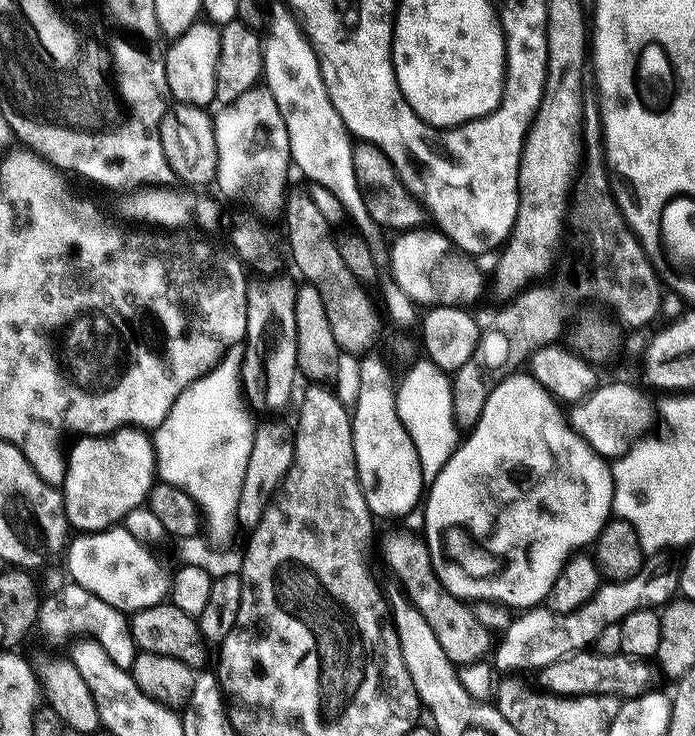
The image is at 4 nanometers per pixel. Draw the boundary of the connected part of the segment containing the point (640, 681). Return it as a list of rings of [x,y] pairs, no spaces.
[[[581,650],[548,664],[535,673],[536,680],[552,698],[577,696],[619,696],[621,698],[645,695],[648,684],[647,663],[626,655],[611,656],[595,650]]]

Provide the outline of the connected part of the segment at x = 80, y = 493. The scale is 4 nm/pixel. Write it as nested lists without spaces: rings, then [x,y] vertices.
[[[135,426],[106,436],[84,436],[66,452],[64,509],[69,525],[81,533],[119,525],[130,510],[141,507],[158,480],[156,449],[147,431]]]

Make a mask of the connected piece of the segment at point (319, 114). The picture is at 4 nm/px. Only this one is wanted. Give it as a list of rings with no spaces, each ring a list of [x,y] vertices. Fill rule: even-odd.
[[[280,2],[273,8],[267,9],[266,35],[263,37],[262,43],[264,45],[264,74],[262,80],[270,94],[274,96],[274,101],[276,101],[278,110],[281,112],[282,122],[285,123],[285,137],[289,142],[291,163],[295,167],[300,167],[301,174],[308,179],[308,182],[325,187],[331,194],[334,194],[338,201],[342,202],[350,222],[353,222],[358,229],[368,230],[372,236],[381,235],[380,226],[376,225],[374,218],[370,218],[370,210],[366,210],[364,195],[360,193],[360,187],[356,181],[354,158],[352,157],[353,137],[350,135],[348,127],[342,122],[338,110],[334,110],[334,102],[330,102],[330,94],[320,73],[320,63],[316,57],[316,52],[312,48],[312,43],[305,36],[299,19],[287,3]]]

